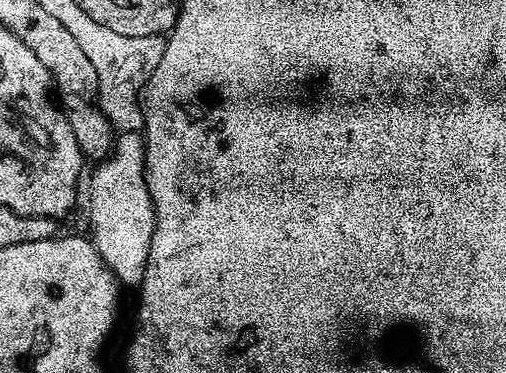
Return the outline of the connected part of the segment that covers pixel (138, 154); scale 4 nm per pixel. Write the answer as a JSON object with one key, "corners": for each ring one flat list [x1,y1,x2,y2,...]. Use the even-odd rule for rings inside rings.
{"corners":[[122,131,115,138,110,154,95,166,98,168,90,179,88,235,106,266,114,272,115,280,123,288,137,288,141,284,154,231,148,227,148,210,152,204,146,193,145,165,143,136,137,131]]}

